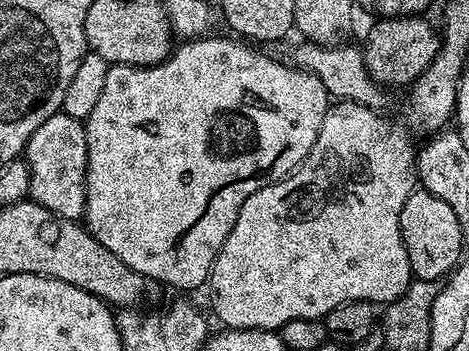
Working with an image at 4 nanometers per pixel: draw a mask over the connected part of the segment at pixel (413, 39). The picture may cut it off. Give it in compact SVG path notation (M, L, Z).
M426 16L414 17L384 17L376 20L376 25L367 33L367 38L361 41L363 62L369 75L378 85L404 85L410 87L417 78L433 63L439 54L440 34L426 21Z

